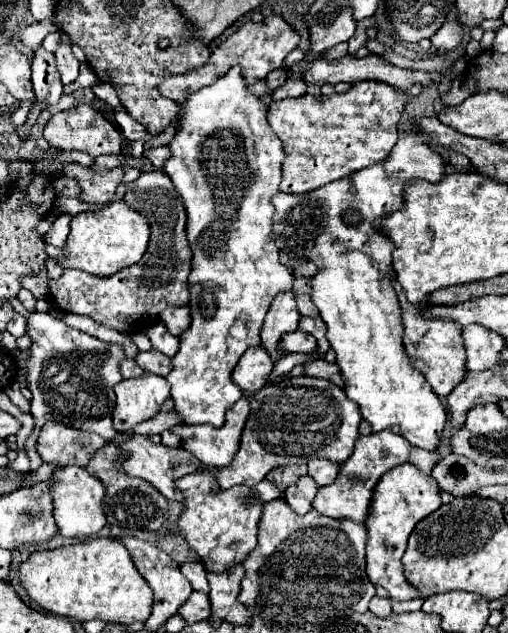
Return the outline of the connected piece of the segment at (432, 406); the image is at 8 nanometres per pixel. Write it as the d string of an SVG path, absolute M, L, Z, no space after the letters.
M403 133L395 143L393 151L389 153L389 157L377 165L355 171L343 179L331 181L309 193L301 195L277 193L271 199L275 207L271 233L275 245L289 257L307 259L315 263L319 269L311 281L311 301L315 303L321 319L327 325L327 339L337 355L337 365L341 369L341 377L345 379L343 389L347 397L359 405L361 417L373 427L373 431L393 429L395 433L403 435L411 445L427 451L435 451L443 445L441 433L449 421L449 413L445 405L439 401L439 397L433 393L425 375L413 365L413 359L409 359L409 355L405 353L401 339L403 337L401 309L397 303L395 289L391 285L393 245L385 235L381 235L373 227L373 221L381 219L389 209L403 207L405 183L409 183L415 177L437 183L441 181L443 171L445 171L443 159L431 149L431 145L427 145L425 137L421 137L419 133Z

